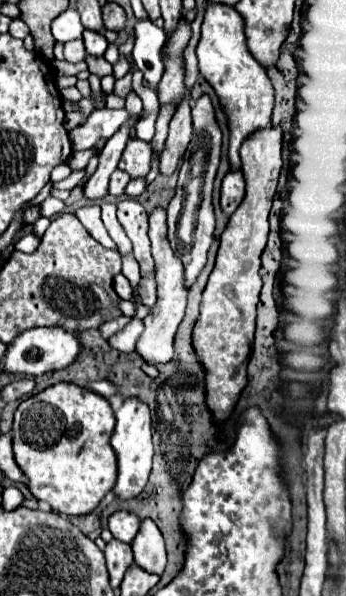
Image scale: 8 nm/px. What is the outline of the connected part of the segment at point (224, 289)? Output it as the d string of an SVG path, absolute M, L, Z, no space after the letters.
M283 125L265 127L249 135L241 145L241 173L247 183L247 193L237 211L231 215L227 229L221 235L217 263L203 291L201 315L195 323L193 345L207 369L207 403L215 419L227 419L233 411L241 389L247 383L247 361L255 333L255 307L261 291L261 253L269 235L269 211L277 191L277 181L283 169Z

